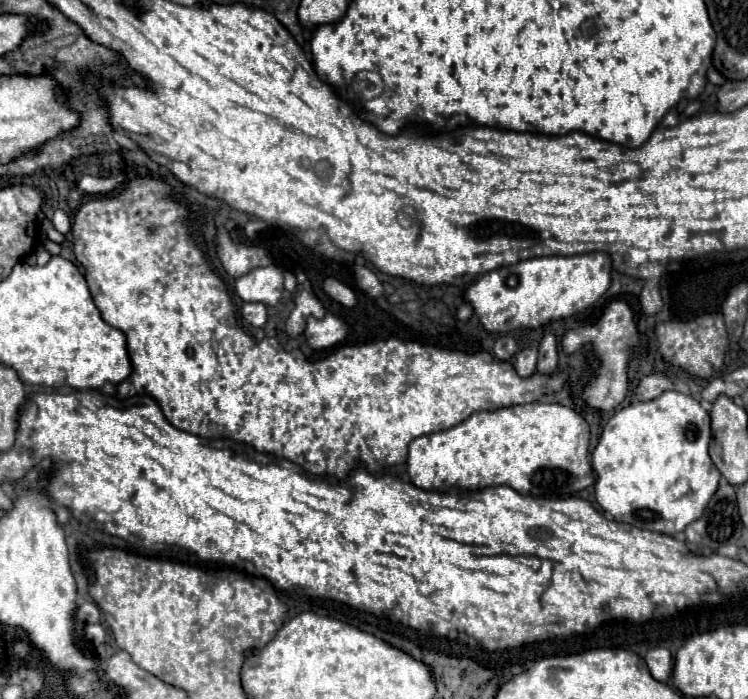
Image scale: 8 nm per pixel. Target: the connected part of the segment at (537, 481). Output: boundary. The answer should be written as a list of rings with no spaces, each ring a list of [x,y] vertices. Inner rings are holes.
[[[526,403],[494,411],[478,411],[460,425],[422,435],[408,447],[410,481],[434,493],[448,489],[476,491],[508,485],[534,497],[568,497],[594,483],[588,461],[588,423],[580,413],[558,403]]]

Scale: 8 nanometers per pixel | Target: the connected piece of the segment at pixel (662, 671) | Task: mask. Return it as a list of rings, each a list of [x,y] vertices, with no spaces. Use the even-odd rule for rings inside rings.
[[[656,647],[656,649],[650,649],[644,659],[646,659],[646,665],[648,665],[652,677],[656,681],[666,683],[668,677],[670,677],[670,673],[672,673],[672,667],[674,667],[670,651],[664,649],[664,647]]]

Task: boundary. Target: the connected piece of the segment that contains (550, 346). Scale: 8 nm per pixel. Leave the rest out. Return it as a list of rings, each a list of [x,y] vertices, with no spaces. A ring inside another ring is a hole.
[[[544,335],[538,351],[538,373],[542,375],[552,375],[558,365],[558,351],[556,351],[556,337],[554,335]]]

